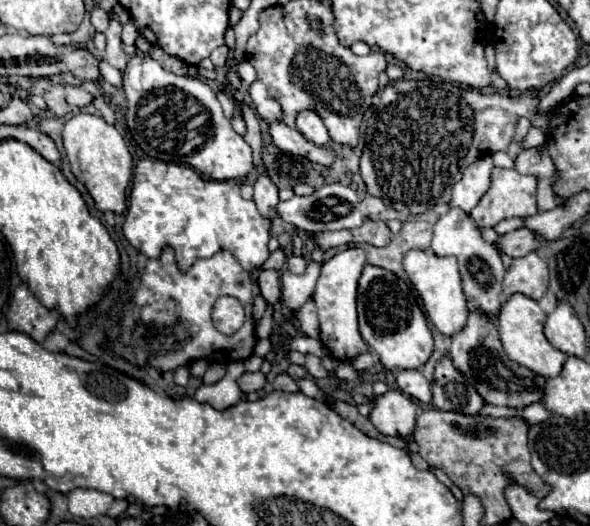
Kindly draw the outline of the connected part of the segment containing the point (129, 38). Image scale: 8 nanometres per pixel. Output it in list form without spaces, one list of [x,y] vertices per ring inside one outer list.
[[[130,18],[130,20],[124,24],[122,42],[124,42],[124,44],[135,44],[136,38],[138,38],[138,32],[136,32],[136,24],[134,24],[134,20]]]

